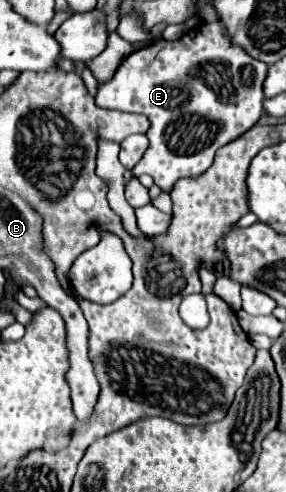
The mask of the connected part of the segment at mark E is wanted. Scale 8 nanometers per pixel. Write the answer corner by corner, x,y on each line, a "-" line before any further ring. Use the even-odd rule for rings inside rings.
212,21
186,31
178,41
158,39
152,45
132,51
118,65
112,79
108,79
106,83
98,83
96,105
102,109
120,109
148,117
150,131
146,133
146,137
150,139
150,147
132,171
136,177
148,173
162,191
170,191
178,179
196,177
206,171
220,147
238,139
258,123
258,119
262,117
262,85
266,73
266,63
252,59
250,55
246,55
246,51
242,51
242,47
230,45
226,31
222,31
218,21

